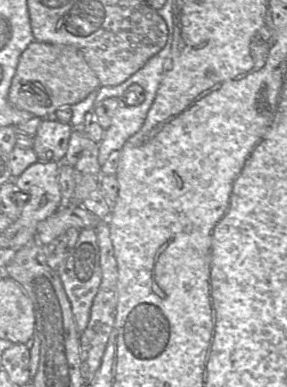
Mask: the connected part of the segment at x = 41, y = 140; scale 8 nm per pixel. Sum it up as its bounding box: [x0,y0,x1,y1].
[32,120,72,162]

